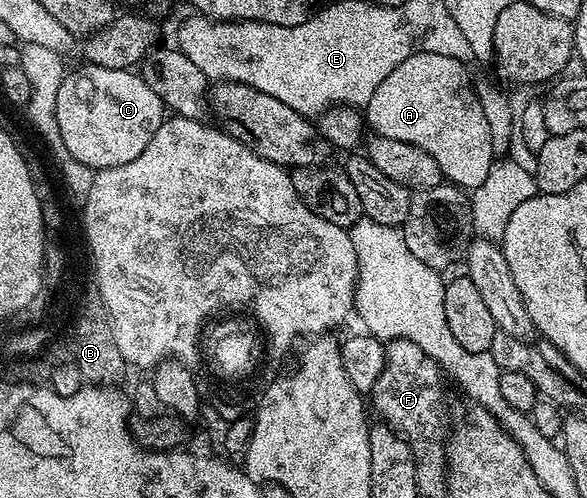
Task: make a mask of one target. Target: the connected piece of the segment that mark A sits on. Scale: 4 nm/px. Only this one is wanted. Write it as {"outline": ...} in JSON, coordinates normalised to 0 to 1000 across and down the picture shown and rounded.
{"outline":[[[710,106],[688,118],[641,175],[641,191],[620,215],[620,243],[637,257],[642,273],[681,279],[681,287],[702,287],[729,303],[750,327],[753,353],[765,369],[806,384],[825,367],[845,311],[838,303],[831,237],[825,233],[825,215],[818,215],[814,185],[794,137],[789,124],[763,110]]]}

